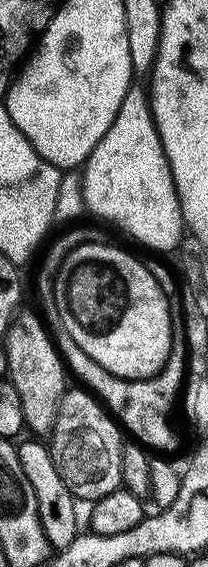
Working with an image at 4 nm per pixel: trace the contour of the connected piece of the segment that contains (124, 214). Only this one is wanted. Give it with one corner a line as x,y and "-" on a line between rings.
131,87
124,98
124,106
120,106
120,114
116,114
116,122
112,122
112,130
104,134
100,146
91,154
84,165
82,185
89,215
99,216
118,228
123,228
134,240
139,240
154,254
173,253
184,239
184,221
182,218
182,201
178,199
178,187
174,184
174,171
166,157
158,127
154,121
154,111
150,109
150,97
145,87

